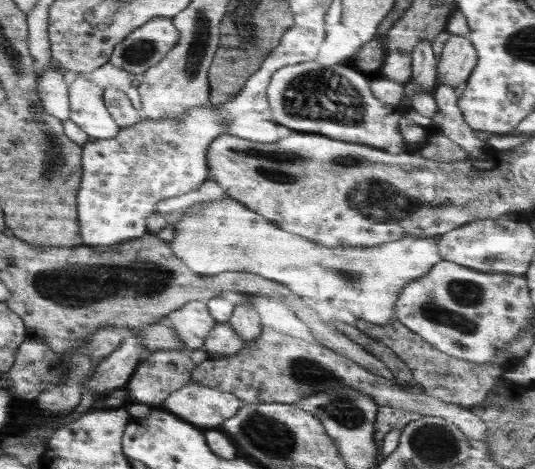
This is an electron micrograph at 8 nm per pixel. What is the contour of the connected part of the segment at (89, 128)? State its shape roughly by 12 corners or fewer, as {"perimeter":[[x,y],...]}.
{"perimeter":[[84,74],[69,84],[69,119],[91,139],[108,140],[119,126],[104,88]]}

